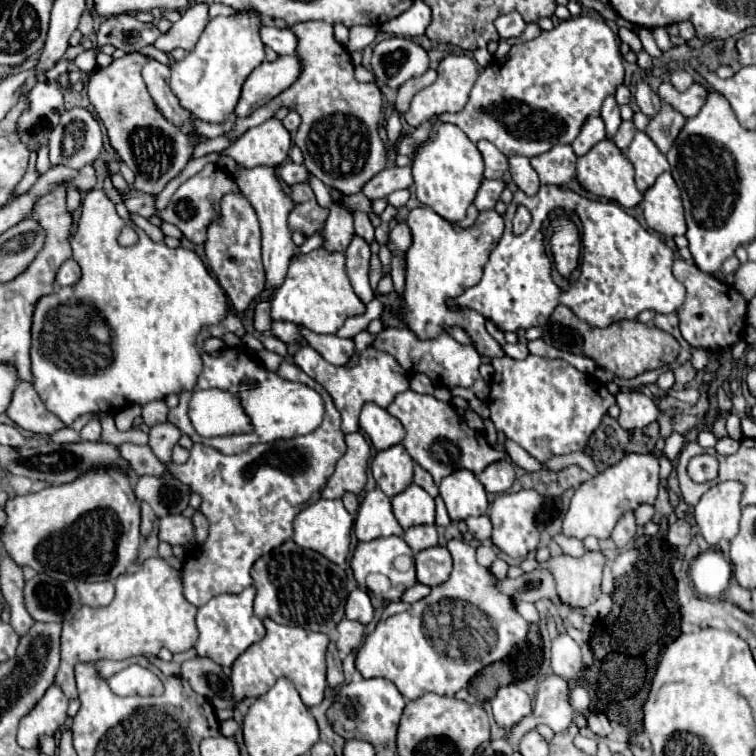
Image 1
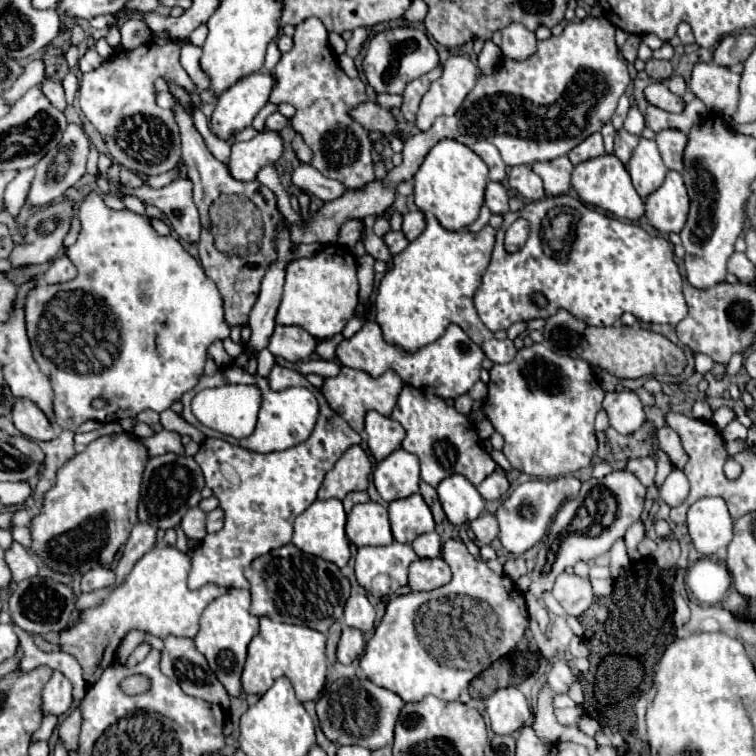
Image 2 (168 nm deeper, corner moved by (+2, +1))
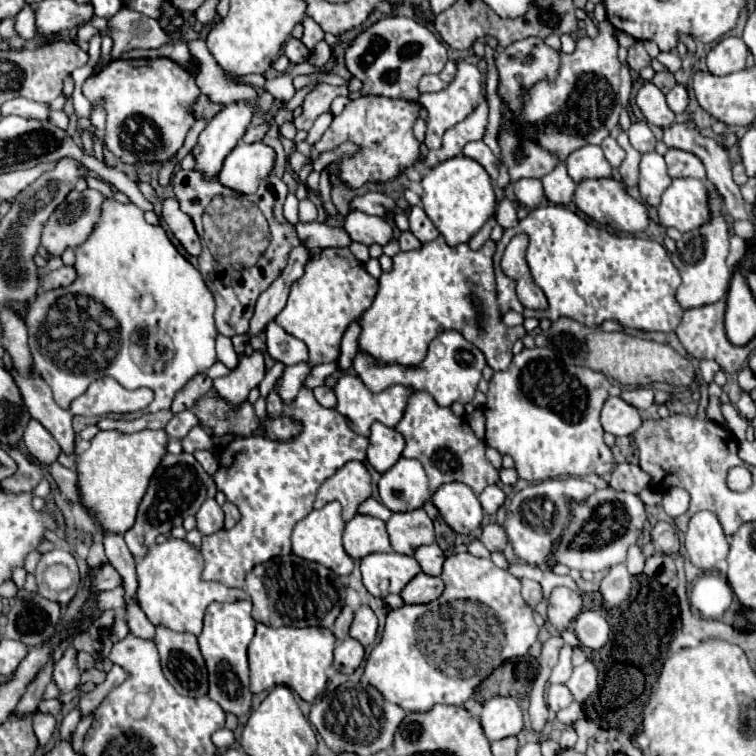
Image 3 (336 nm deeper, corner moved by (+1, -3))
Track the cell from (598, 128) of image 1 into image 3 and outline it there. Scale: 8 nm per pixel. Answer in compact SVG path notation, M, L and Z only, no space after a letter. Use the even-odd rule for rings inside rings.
M584 146L580 150L574 150L574 154L566 158L566 166L574 182L612 174L612 166L604 158L604 152L600 146Z

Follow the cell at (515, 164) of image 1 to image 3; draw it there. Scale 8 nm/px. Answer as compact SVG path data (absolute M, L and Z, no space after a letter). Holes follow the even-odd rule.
M520 178L514 182L514 194L520 204L528 208L536 208L544 202L544 188L542 182L536 178Z

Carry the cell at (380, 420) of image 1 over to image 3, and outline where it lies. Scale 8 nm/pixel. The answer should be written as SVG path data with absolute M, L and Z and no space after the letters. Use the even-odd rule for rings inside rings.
M382 422L372 424L370 434L370 446L368 446L368 462L382 474L390 466L396 464L404 450L404 438L394 428L384 426Z

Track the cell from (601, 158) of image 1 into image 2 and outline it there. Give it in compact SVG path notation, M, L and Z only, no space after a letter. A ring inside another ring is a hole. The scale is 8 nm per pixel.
M605 154L601 158L593 158L589 162L581 162L579 166L575 166L573 176L571 176L571 186L583 204L603 208L607 212L613 212L619 218L635 222L645 214L645 202L635 192L629 172L621 164L621 160L611 154Z

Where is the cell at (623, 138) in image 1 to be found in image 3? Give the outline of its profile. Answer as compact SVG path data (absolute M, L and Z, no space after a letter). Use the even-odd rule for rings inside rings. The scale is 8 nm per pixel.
M622 130L620 134L618 134L618 144L624 148L624 152L626 152L626 158L624 158L624 162L620 164L620 176L622 176L622 182L626 184L626 186L636 186L636 182L638 182L638 164L640 164L640 152L630 144L630 140L628 140L628 134Z

